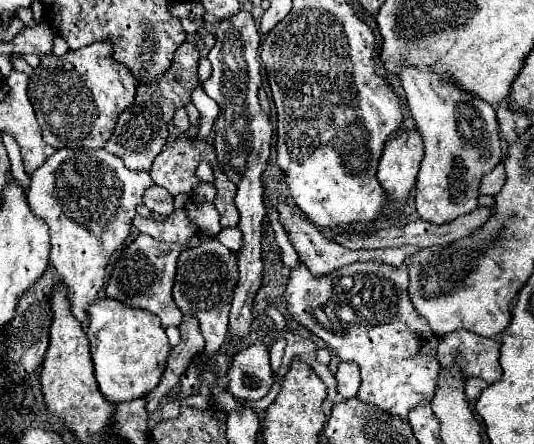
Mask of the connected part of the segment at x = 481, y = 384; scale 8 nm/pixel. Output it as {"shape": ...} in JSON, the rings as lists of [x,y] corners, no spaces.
{"shape":[[[476,377],[476,379],[468,379],[466,383],[464,383],[464,393],[466,393],[466,399],[468,401],[472,401],[472,399],[478,399],[480,397],[480,393],[482,393],[482,389],[486,389],[488,387],[488,383],[484,381],[484,379],[480,379],[480,377]]]}

